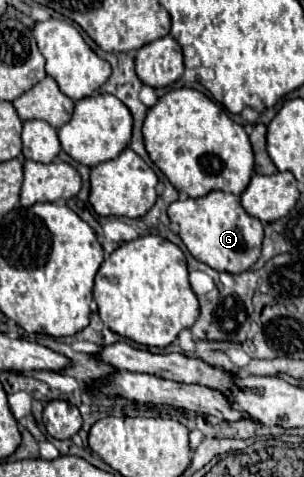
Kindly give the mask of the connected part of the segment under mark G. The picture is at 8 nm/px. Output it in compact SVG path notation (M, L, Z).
M211 191L199 199L175 201L169 205L167 215L173 223L179 225L179 237L183 239L189 253L221 273L241 273L251 269L261 253L263 225L259 219L245 213L239 203L239 197L233 193Z

